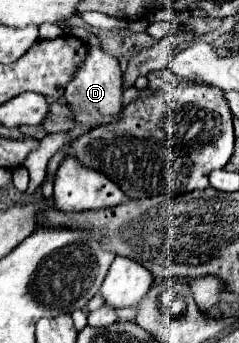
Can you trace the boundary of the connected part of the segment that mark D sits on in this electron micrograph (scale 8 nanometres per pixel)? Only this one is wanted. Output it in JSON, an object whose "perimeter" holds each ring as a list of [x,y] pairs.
{"perimeter":[[[90,48],[82,68],[74,74],[72,82],[66,86],[64,100],[66,104],[70,104],[70,108],[74,108],[74,122],[86,128],[96,128],[120,120],[124,106],[122,106],[122,70],[118,66],[118,60],[106,54],[102,48]]]}

